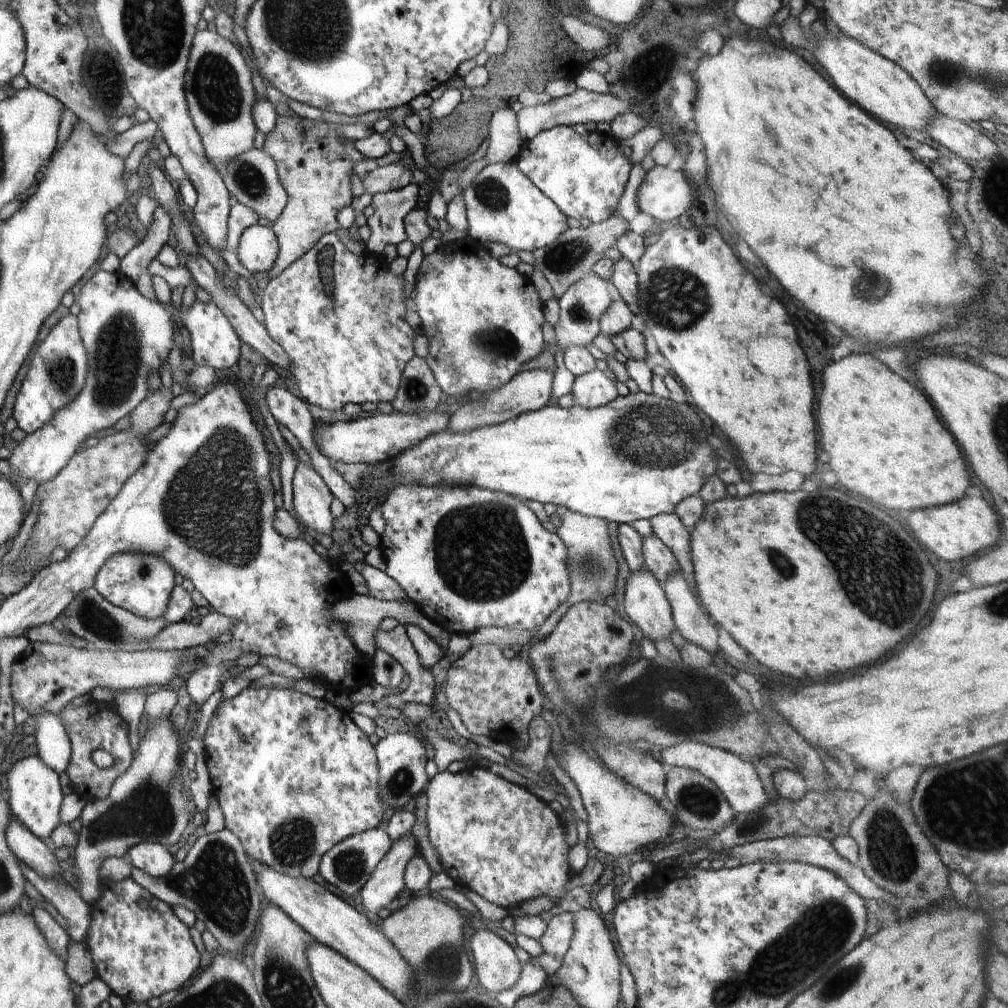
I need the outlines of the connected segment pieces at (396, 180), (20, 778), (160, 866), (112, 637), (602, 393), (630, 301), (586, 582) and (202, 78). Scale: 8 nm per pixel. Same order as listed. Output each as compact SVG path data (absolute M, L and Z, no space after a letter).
M398 159L390 165L374 168L372 172L368 172L364 178L361 178L364 192L372 195L400 190L410 185L411 180L412 170Z
M28 756L18 760L11 767L4 778L9 792L8 806L11 813L27 827L32 834L44 840L48 838L54 828L60 824L60 804L62 804L62 790L58 773L48 764L40 760L40 756Z
M140 843L131 846L126 858L136 868L154 878L162 878L170 874L175 863L175 858L172 858L168 848L158 843Z
M94 585L76 596L62 615L64 626L96 650L124 650L124 652L150 650L150 642L158 636L158 632L162 632L168 626L168 622L162 616L152 619L144 618L125 608L110 604L96 592Z
M596 368L574 379L570 395L574 396L574 406L600 408L616 400L618 390L616 383Z
M624 257L614 262L614 272L610 278L610 285L614 293L622 297L628 308L634 315L637 315L639 309L638 278L632 262L628 262Z
M569 511L560 516L562 524L556 528L558 538L562 539L562 544L566 546L566 564L568 574L570 574L570 594L568 598L548 616L548 620L537 629L533 641L540 642L550 636L550 632L556 628L560 618L568 612L568 608L580 602L604 602L610 594L613 594L616 586L618 564L614 558L614 550L610 544L610 534L608 534L608 522L598 517L584 516L583 514Z
M208 29L197 30L188 56L186 74L184 74L184 94L190 118L204 146L204 154L208 156L208 162L217 171L224 170L230 160L234 160L236 156L244 154L254 146L254 136L257 131L256 124L252 120L252 108L256 102L254 92L250 67L246 65L237 46L216 32L210 32Z

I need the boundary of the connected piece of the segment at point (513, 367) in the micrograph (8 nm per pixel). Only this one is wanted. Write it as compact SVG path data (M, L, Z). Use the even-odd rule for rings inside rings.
M470 236L424 256L415 275L415 287L412 305L422 320L422 330L429 344L425 359L441 390L449 396L464 399L472 390L484 393L503 387L520 372L522 364L544 352L542 327L546 318L542 313L543 301L531 279L518 272L516 267L502 265Z

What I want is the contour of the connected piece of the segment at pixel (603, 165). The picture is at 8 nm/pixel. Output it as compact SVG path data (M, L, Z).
M558 125L540 132L532 140L524 143L515 159L518 170L560 209L564 216L599 223L610 218L616 212L620 197L624 194L631 166L630 160L622 154L620 142L612 135L598 131L580 135L571 126Z

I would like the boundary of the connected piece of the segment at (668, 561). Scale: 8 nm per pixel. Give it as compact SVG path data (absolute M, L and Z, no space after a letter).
M656 535L643 538L642 554L645 567L661 585L680 570L672 551Z

